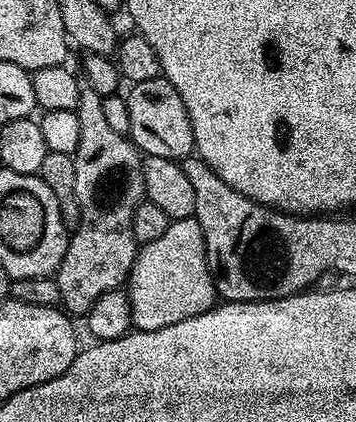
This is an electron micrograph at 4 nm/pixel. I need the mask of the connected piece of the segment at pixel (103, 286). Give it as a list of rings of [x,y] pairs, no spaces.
[[[81,86],[81,97],[74,111],[77,121],[81,121],[81,141],[77,141],[73,156],[79,223],[70,232],[65,257],[53,278],[61,289],[62,306],[72,316],[83,317],[101,296],[120,290],[128,282],[137,250],[133,237],[133,213],[145,199],[144,156],[128,136],[115,132],[106,123],[103,96],[91,87]]]

